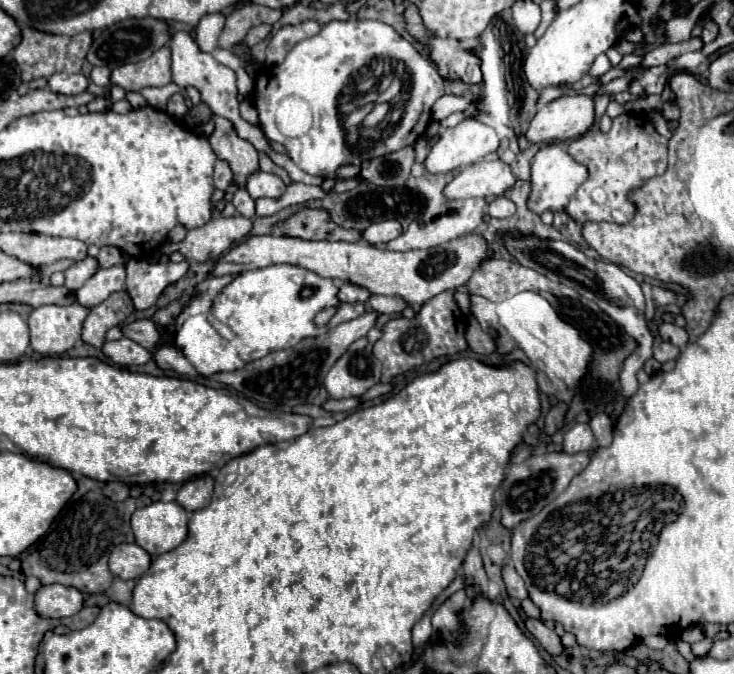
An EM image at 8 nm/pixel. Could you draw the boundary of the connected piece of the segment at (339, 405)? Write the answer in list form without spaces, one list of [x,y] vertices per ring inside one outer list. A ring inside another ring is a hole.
[[[328,399],[322,407],[326,411],[336,413],[336,411],[354,411],[358,405],[360,405],[358,399]]]

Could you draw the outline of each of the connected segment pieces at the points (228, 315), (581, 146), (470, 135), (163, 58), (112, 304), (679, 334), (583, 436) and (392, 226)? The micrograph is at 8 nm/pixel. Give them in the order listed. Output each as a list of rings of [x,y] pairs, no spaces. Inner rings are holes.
[[[270,265],[264,269],[254,269],[254,271],[236,275],[232,283],[226,285],[216,295],[207,318],[216,319],[236,333],[234,343],[238,347],[238,355],[240,359],[250,363],[250,361],[262,359],[264,355],[272,351],[294,347],[296,343],[300,343],[300,339],[318,337],[326,333],[330,325],[336,327],[364,313],[362,303],[356,303],[356,305],[338,303],[336,293],[338,293],[338,287],[332,279],[324,279],[304,267]],[[334,305],[338,305],[338,311],[332,317],[332,321],[326,327],[316,327],[314,317],[320,311],[334,307]]]
[[[622,113],[614,119],[612,129],[602,133],[592,129],[586,135],[568,143],[566,151],[584,167],[588,167],[588,179],[580,185],[576,195],[564,207],[576,223],[586,221],[612,221],[628,223],[636,215],[636,205],[630,201],[630,193],[640,189],[648,179],[662,175],[668,165],[668,141],[656,133],[648,133],[634,117]]]
[[[464,119],[456,127],[440,131],[424,167],[428,173],[448,173],[480,161],[498,149],[496,133],[476,119]]]
[[[162,47],[152,57],[144,59],[144,61],[116,67],[112,71],[110,81],[114,85],[120,85],[126,91],[130,91],[130,89],[138,91],[138,89],[144,89],[144,87],[168,85],[172,81],[170,49]]]
[[[126,291],[112,293],[104,303],[92,307],[84,325],[82,325],[82,341],[100,349],[106,341],[106,331],[114,325],[124,323],[124,319],[134,311],[132,299]]]
[[[662,323],[660,327],[658,327],[658,331],[660,331],[660,337],[664,339],[664,341],[670,341],[670,343],[674,343],[676,347],[684,347],[686,343],[688,343],[688,333],[686,333],[686,329],[682,329],[682,327],[678,327],[678,325],[672,325],[672,323]]]
[[[576,423],[564,435],[564,453],[580,453],[594,447],[594,433],[588,423]]]
[[[380,221],[372,223],[372,227],[362,231],[362,241],[370,245],[386,245],[388,241],[396,239],[402,233],[402,227],[398,221]]]

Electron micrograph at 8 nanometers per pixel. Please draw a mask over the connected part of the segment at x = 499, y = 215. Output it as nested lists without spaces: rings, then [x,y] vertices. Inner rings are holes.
[[[496,197],[490,201],[490,207],[488,207],[490,217],[496,217],[496,219],[506,219],[514,215],[514,211],[516,211],[516,205],[508,197]]]

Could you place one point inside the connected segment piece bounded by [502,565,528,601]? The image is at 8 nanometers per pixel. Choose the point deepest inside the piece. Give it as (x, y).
(514, 585)

